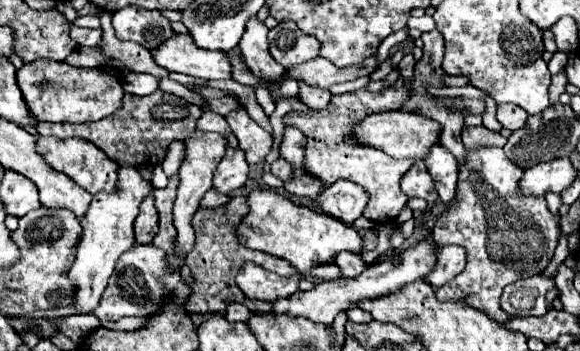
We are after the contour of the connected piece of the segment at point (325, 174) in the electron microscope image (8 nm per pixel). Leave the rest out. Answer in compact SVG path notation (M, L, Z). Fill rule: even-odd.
M412 54L405 55L401 59L398 65L404 81L401 89L385 89L381 93L371 93L367 89L359 89L359 91L351 91L351 93L343 93L343 95L333 95L325 109L319 109L319 111L313 111L313 109L291 111L289 115L283 117L285 125L293 125L307 135L307 147L305 147L305 167L307 167L307 171L311 175L323 179L327 185L335 183L337 179L349 179L349 181L365 187L369 191L371 199L369 199L369 205L365 207L363 215L367 219L373 219L373 221L379 221L379 223L393 221L399 215L401 207L407 203L409 197L399 189L399 179L403 177L403 173L409 167L405 167L403 161L389 159L383 151L375 151L375 149L369 149L369 147L355 145L349 139L349 133L351 133L351 127L357 121L361 121L365 115L379 113L379 111L389 111L389 109L399 109L403 105L403 101L409 97L409 90L405 85L413 79L414 64L415 60Z

